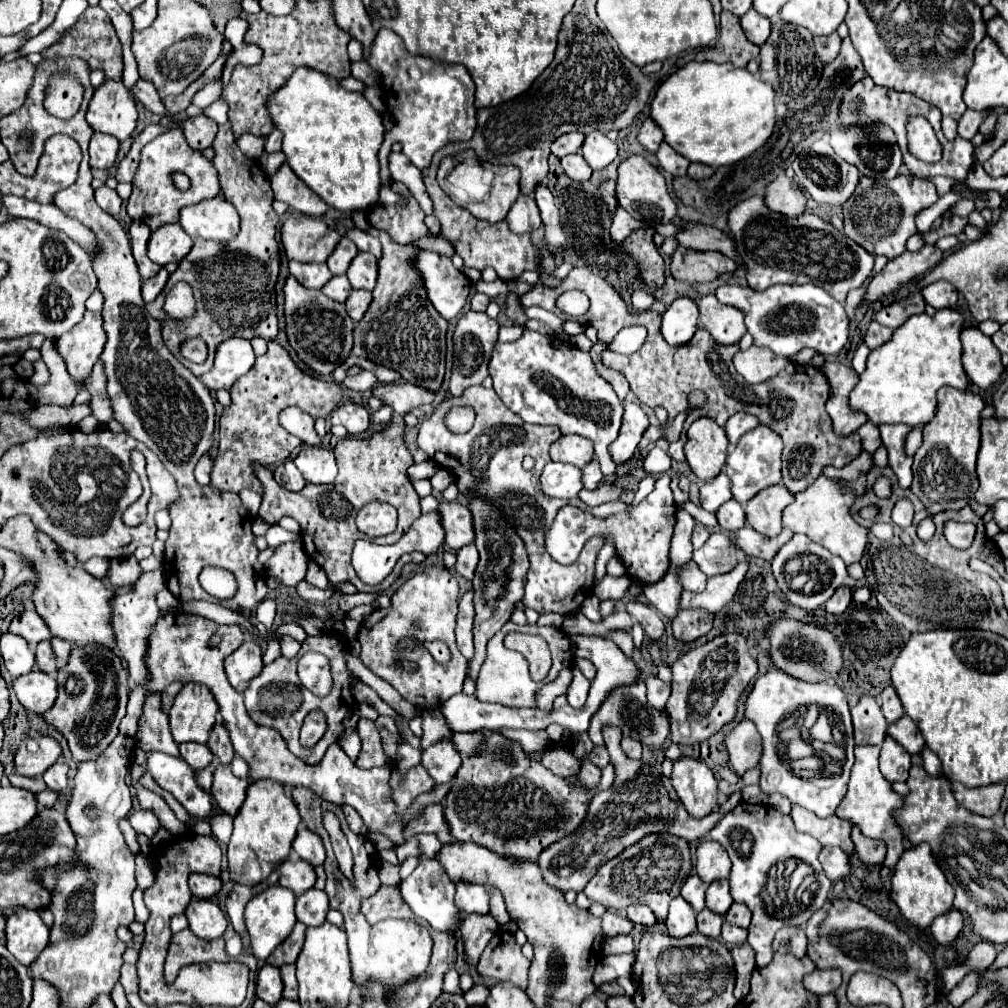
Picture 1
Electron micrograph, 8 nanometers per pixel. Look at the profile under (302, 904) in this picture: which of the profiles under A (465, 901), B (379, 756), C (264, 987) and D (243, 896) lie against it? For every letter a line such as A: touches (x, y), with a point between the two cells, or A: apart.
A: apart
B: apart
C: apart
D: apart

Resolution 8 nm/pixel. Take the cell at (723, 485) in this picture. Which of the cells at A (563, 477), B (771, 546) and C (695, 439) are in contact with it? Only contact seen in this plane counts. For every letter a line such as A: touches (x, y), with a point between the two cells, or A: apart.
A: apart
B: apart
C: touches (713, 477)

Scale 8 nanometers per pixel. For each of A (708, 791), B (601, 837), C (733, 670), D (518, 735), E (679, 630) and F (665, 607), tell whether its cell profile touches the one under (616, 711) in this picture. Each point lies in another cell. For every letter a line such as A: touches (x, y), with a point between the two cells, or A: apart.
A: apart
B: touches (613, 726)
C: touches (669, 724)
D: apart
E: apart
F: apart

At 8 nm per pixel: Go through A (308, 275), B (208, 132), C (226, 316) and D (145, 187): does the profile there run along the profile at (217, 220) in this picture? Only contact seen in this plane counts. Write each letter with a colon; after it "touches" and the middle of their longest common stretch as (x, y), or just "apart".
A: apart
B: apart
C: touches (237, 214)
D: touches (195, 204)

